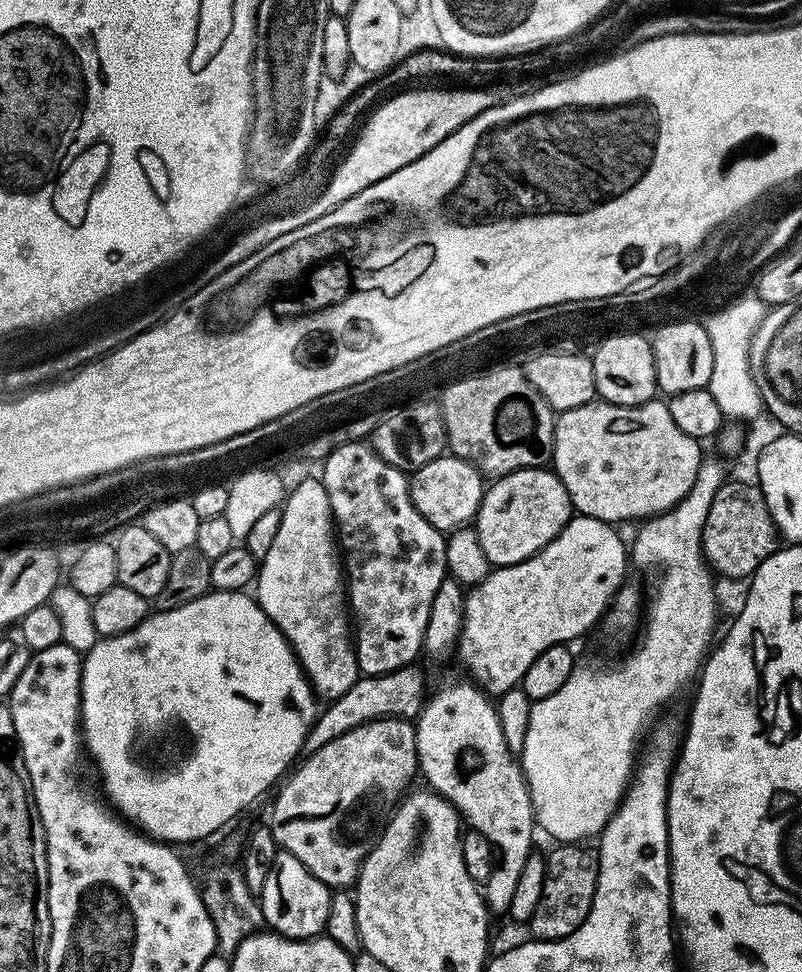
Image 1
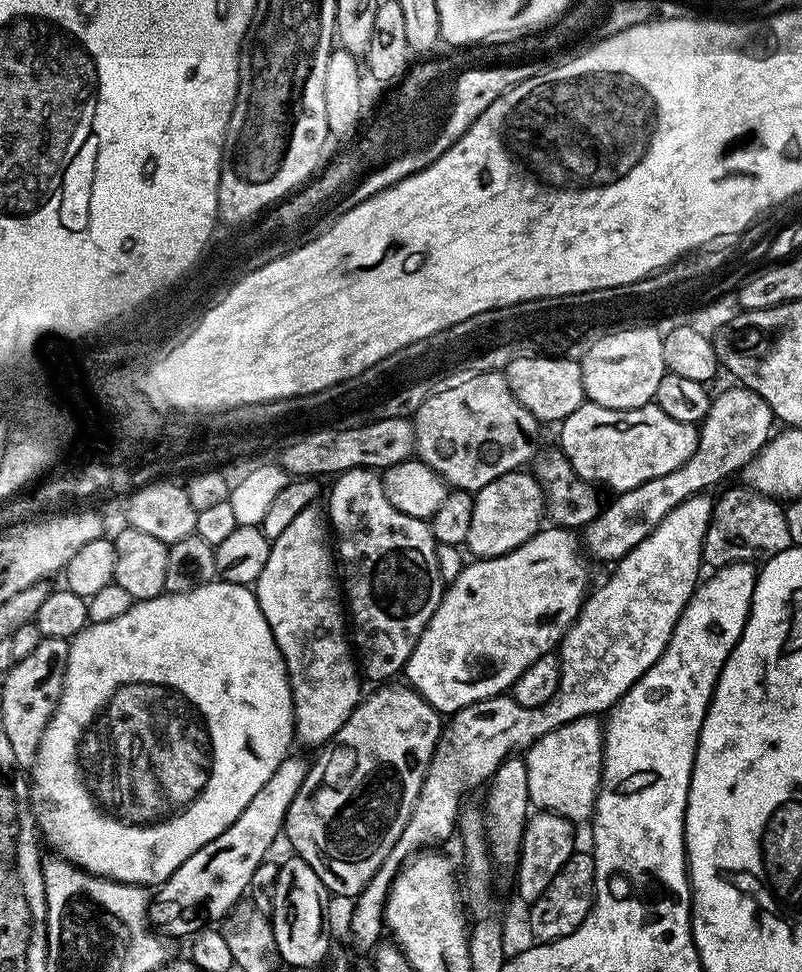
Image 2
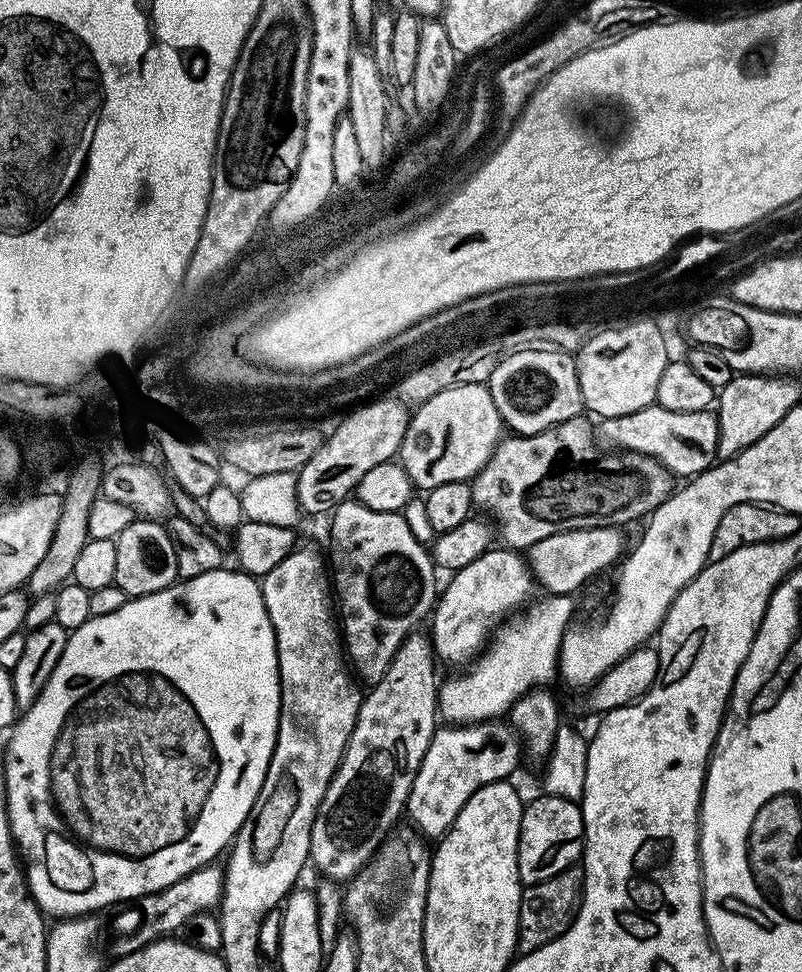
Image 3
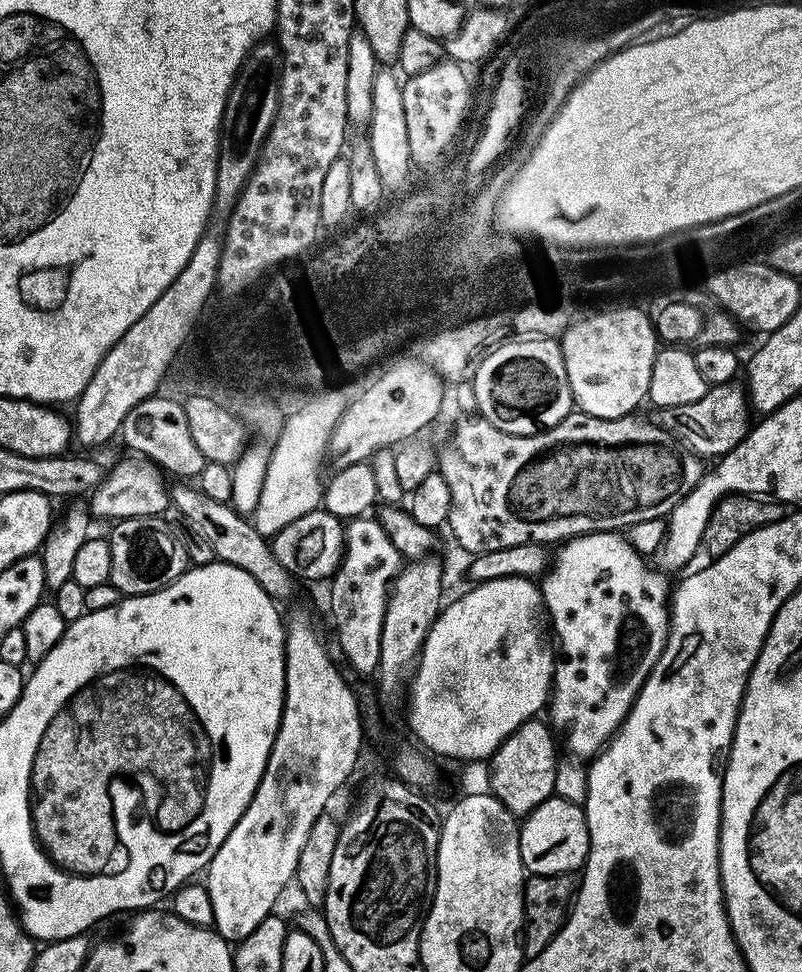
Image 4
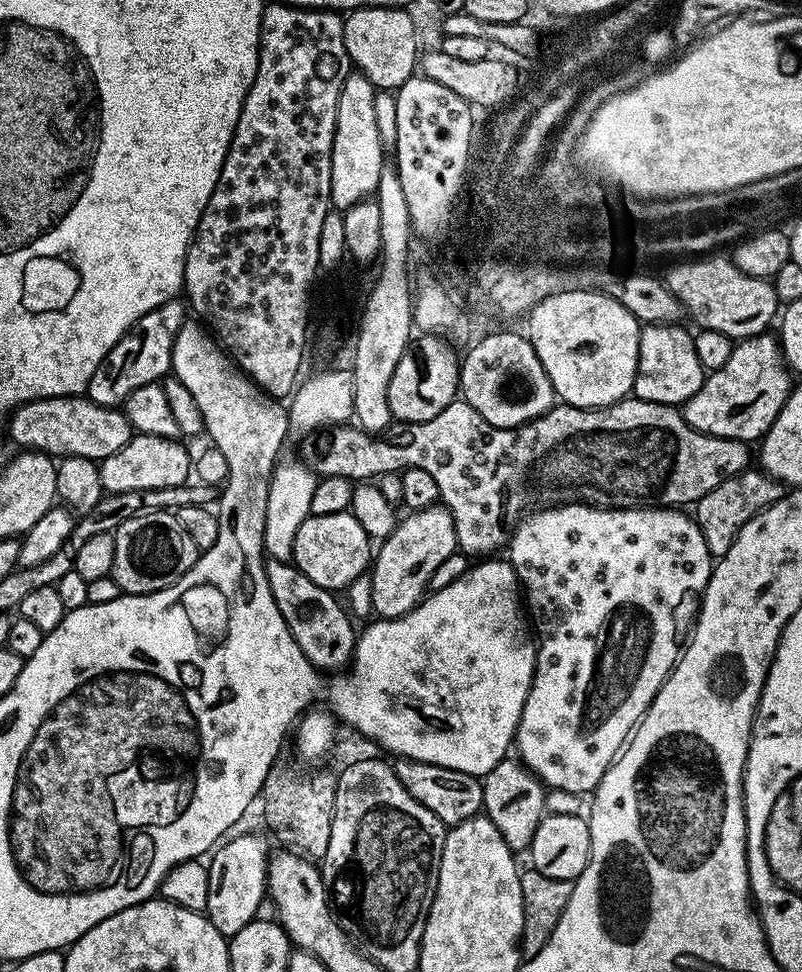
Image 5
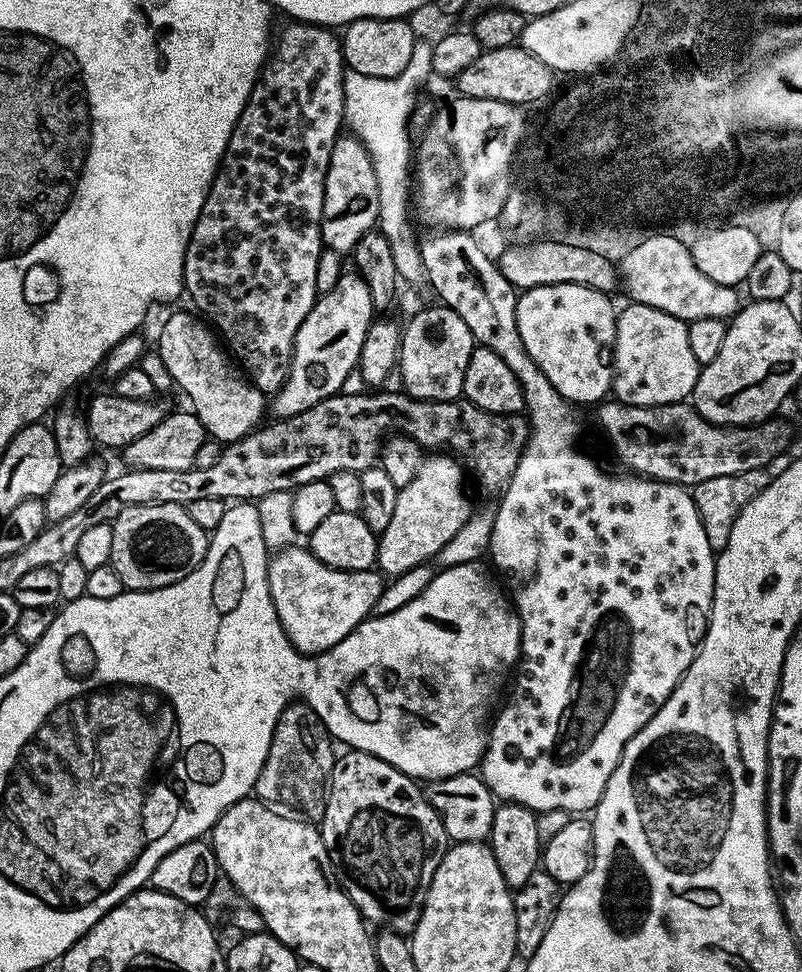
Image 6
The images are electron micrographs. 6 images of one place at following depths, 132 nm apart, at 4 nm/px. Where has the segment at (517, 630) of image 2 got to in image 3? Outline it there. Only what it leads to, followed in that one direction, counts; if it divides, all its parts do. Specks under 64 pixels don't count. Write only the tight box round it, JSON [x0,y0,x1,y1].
[430,546,534,666]

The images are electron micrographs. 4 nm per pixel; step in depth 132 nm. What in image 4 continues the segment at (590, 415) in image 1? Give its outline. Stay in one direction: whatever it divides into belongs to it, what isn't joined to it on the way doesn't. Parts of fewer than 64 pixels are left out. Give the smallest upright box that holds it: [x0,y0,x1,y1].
[658,383,750,458]

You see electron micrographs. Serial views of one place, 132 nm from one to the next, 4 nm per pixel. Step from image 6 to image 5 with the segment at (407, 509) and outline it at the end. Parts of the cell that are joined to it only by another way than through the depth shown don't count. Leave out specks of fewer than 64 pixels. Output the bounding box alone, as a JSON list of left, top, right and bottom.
[370,506,457,620]

